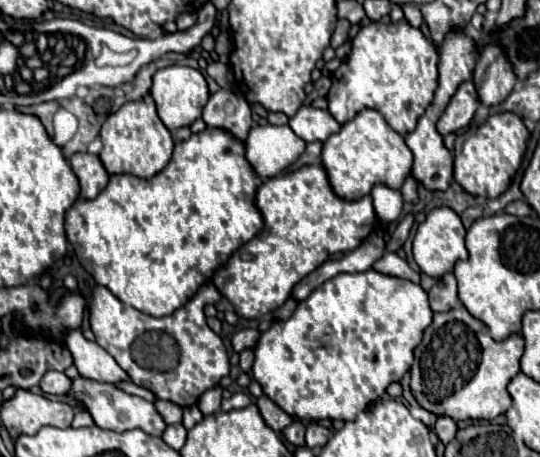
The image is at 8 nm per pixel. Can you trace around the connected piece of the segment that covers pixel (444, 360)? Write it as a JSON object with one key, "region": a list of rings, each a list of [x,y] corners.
{"region":[[[455,307],[455,309],[449,309],[449,311],[443,311],[443,313],[435,313],[435,315],[433,315],[433,323],[425,329],[423,341],[415,347],[413,355],[415,355],[415,359],[413,359],[413,365],[411,365],[411,393],[413,393],[413,397],[417,399],[417,403],[419,403],[423,409],[427,409],[429,413],[435,413],[437,417],[439,417],[439,415],[447,415],[447,417],[451,417],[453,421],[495,419],[497,415],[503,415],[503,413],[511,407],[511,395],[507,393],[507,385],[509,385],[509,381],[519,373],[519,359],[521,359],[521,355],[523,355],[523,337],[519,337],[519,335],[509,335],[505,341],[493,341],[491,335],[487,333],[485,323],[481,323],[479,319],[475,319],[465,307]]]}

